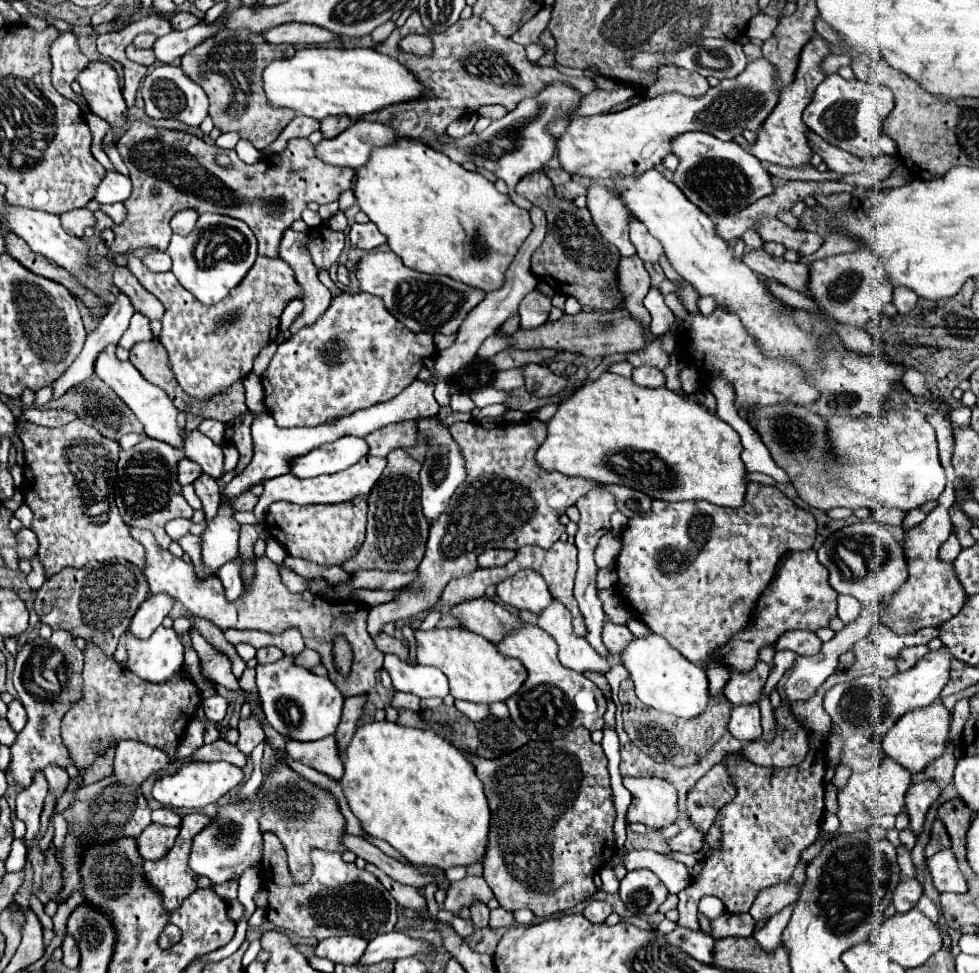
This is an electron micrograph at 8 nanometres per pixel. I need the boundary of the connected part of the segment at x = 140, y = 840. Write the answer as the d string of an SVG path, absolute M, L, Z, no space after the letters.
M149 825L141 837L137 837L137 849L143 859L157 861L161 859L175 843L175 837L179 835L179 827L161 827L161 825Z

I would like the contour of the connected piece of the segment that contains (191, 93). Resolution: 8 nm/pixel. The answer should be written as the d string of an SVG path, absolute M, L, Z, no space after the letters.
M159 65L155 67L143 81L141 87L141 95L145 99L145 113L153 119L161 119L161 117L175 117L187 125L199 127L201 121L207 115L207 105L209 99L203 91L203 87L199 87L183 69L181 65Z

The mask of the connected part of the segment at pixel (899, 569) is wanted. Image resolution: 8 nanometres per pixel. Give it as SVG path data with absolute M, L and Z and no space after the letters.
M865 521L865 535L877 537L879 541L885 543L885 549L891 549L891 559L889 559L885 565L881 565L875 573L867 573L867 575L861 577L861 579L849 579L849 581L845 581L843 575L841 575L841 571L839 571L839 567L837 567L837 563L833 563L833 559L831 559L829 555L823 555L823 547L819 549L819 561L829 569L829 583L831 583L831 587L833 587L837 593L853 595L853 597L859 599L861 603L871 605L871 601L883 601L883 597L891 597L895 591L899 591L899 587L901 587L903 581L907 579L907 561L905 561L903 547L901 547L897 541L891 539L891 533L889 533L883 525Z

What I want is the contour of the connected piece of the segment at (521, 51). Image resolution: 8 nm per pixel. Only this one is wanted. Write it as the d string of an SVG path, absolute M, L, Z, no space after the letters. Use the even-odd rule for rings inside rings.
M413 13L403 27L397 27L385 41L377 43L373 47L375 51L383 55L395 57L399 63L403 63L411 73L415 73L417 81L425 87L425 95L413 101L395 103L389 107L383 107L375 113L367 113L357 121L371 121L371 123L383 123L395 129L397 135L411 137L411 139L423 139L423 141L441 141L447 137L447 127L465 117L477 113L483 105L505 105L509 111L515 109L515 105L525 97L535 97L545 85L551 81L563 79L571 83L577 91L583 95L597 89L595 81L589 77L565 77L555 67L543 67L539 63L533 63L525 55L525 47L511 41L509 37L499 35L487 21L481 17L469 17L459 19L455 25L451 25L445 33L429 33L423 29L419 13ZM409 33L421 33L429 35L433 41L433 53L429 55L413 55L405 53L399 47L399 41Z

